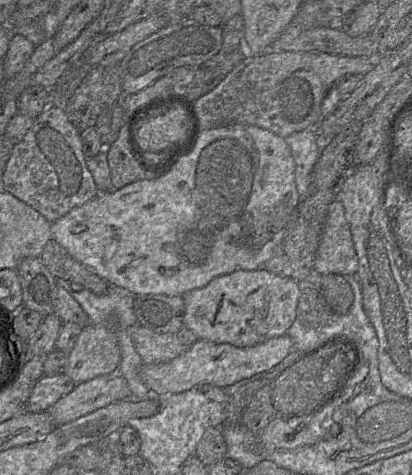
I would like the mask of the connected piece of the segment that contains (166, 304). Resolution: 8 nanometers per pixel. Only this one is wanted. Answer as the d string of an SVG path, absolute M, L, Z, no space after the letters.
M162 294L136 296L133 310L137 324L156 333L177 334L184 327L183 296Z

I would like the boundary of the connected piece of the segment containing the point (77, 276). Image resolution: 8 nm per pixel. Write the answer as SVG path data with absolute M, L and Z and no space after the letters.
M51 238L40 255L42 263L55 278L77 282L96 295L108 291L109 283L74 259L61 245Z

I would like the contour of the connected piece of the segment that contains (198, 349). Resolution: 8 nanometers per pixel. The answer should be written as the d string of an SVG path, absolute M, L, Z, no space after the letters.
M287 334L245 348L199 339L181 355L168 362L156 365L144 364L139 376L149 390L158 395L185 392L205 383L225 388L272 369L293 350L293 342Z

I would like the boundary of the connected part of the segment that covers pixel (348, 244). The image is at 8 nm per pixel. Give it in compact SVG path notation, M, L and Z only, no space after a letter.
M337 198L328 207L314 269L320 275L349 275L355 274L358 269L358 258L344 206Z

